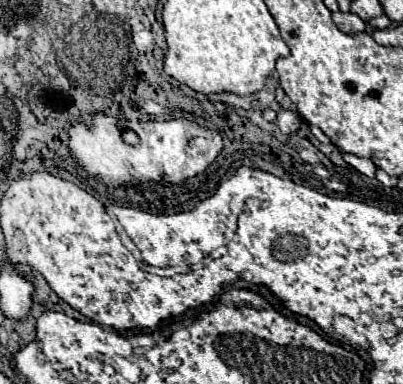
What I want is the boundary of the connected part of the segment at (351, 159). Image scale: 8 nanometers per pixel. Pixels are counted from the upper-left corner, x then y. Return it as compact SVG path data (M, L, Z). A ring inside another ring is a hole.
M346 153L346 155L344 155L344 161L346 161L348 165L352 165L356 171L360 171L362 175L366 175L366 177L374 177L374 173L376 173L376 165L374 165L372 159L368 159L368 157L358 157L358 155Z

